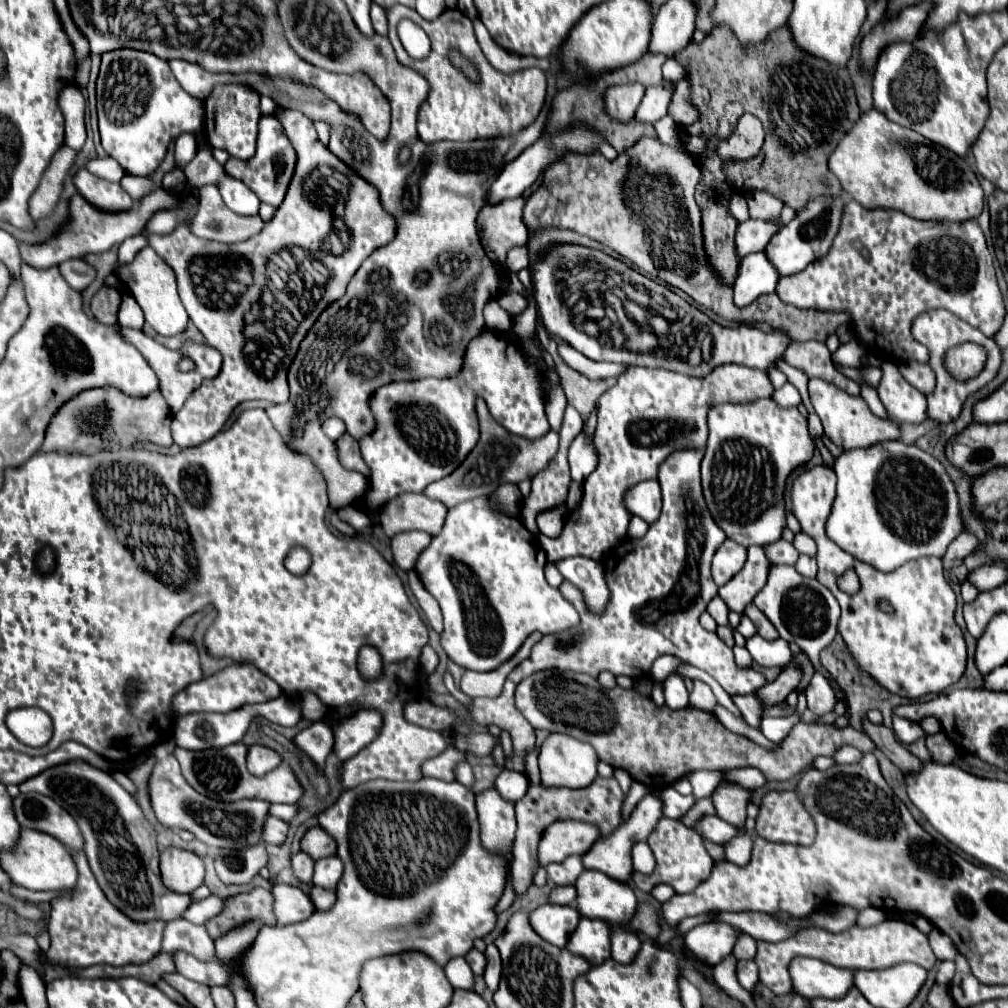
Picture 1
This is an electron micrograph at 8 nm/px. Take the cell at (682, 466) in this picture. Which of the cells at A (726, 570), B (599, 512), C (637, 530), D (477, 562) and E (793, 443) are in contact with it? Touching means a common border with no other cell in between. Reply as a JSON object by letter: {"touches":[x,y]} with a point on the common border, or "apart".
{"A":{"touches":[711,563]},"B":{"touches":[673,452]},"C":{"touches":[642,535]},"D":{"touches":[576,610]},"E":{"touches":[705,500]}}

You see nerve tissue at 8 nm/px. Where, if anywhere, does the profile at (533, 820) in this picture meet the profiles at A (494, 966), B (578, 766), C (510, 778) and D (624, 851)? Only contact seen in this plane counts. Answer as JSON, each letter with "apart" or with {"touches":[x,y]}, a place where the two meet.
{"A":"apart","B":{"touches":[567,787]},"C":{"touches":[524,794]},"D":{"touches":[611,830]}}

